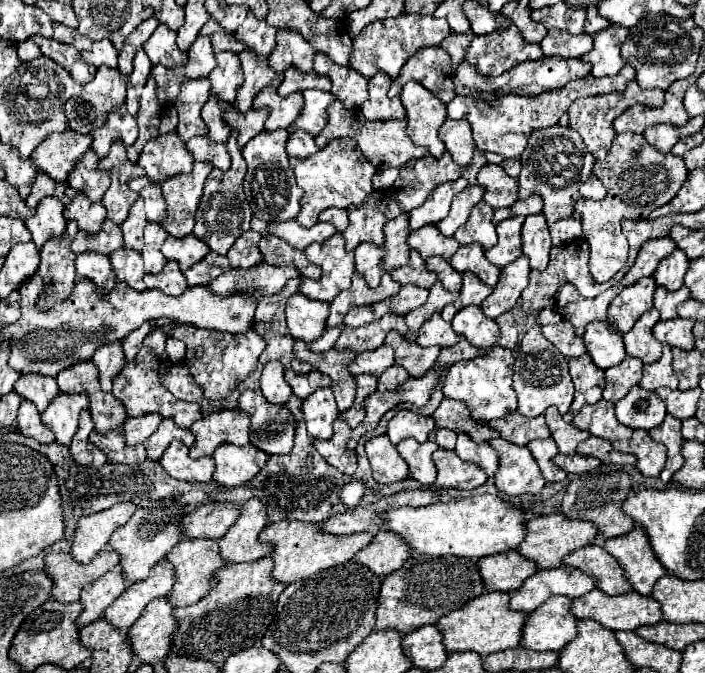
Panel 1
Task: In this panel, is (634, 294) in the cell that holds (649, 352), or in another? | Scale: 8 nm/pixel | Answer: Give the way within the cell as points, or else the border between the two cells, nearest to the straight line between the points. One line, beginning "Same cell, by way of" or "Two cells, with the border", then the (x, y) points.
Two cells, with the border (623, 335), (626, 332), (632, 330), (634, 324), (636, 324), (636, 322), (646, 312), (648, 312), (648, 310), (651, 310), (653, 307)

